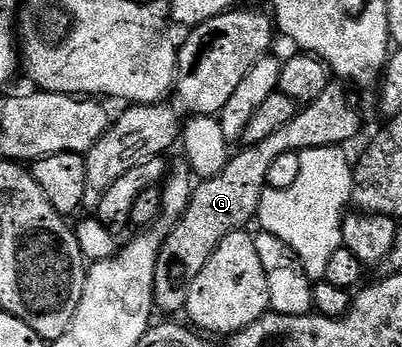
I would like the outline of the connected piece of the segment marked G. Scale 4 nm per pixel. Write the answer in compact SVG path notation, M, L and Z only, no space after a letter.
M330 83L327 91L319 95L319 99L310 105L298 108L295 119L287 123L275 135L263 139L263 143L245 145L230 156L227 167L219 171L219 175L206 177L194 188L185 213L166 232L165 242L161 244L159 259L155 267L155 287L153 303L158 310L165 313L185 313L187 295L191 291L191 283L195 283L195 275L207 267L207 259L215 255L215 247L223 243L223 239L231 232L241 231L245 225L257 216L257 208L261 202L261 193L266 189L267 171L271 171L271 163L279 159L279 155L297 153L302 149L315 147L348 146L348 141L357 137L361 129L361 113L353 102L353 97L341 83Z

